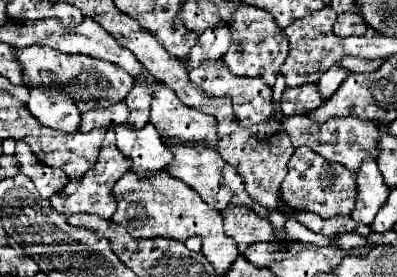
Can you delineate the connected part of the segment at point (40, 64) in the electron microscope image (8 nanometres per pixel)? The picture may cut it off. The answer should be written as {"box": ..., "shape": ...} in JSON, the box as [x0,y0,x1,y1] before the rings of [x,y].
{"box":[16,48,134,104],"shape":[[[24,48],[16,50],[16,56],[24,68],[24,82],[26,86],[36,84],[48,84],[52,80],[60,80],[62,88],[68,92],[68,96],[80,104],[88,100],[108,100],[118,102],[124,100],[134,78],[128,72],[122,72],[122,68],[114,68],[114,64],[106,64],[104,60],[94,60],[92,56],[82,54],[62,54],[58,50],[50,48]]]}

